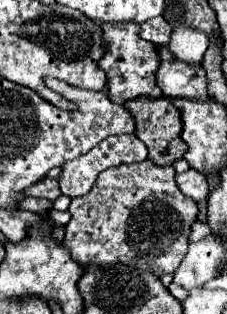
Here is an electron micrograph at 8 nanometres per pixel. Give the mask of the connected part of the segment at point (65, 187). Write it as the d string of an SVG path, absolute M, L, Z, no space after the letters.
M113 135L103 139L97 147L93 147L89 153L69 161L63 165L61 177L59 177L59 185L61 185L61 193L69 195L69 197L79 197L89 193L89 189L93 187L97 175L109 167L117 167L123 163L135 163L135 161L145 161L147 159L147 147L141 139L137 139L135 135Z

